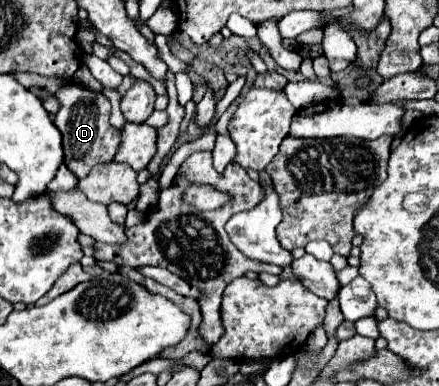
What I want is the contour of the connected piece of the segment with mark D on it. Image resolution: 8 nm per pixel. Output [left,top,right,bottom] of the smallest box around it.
[54,84,122,180]

